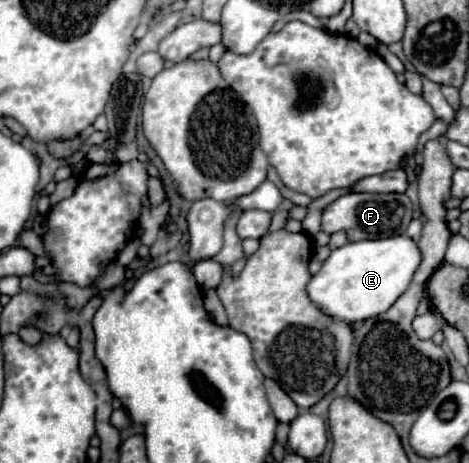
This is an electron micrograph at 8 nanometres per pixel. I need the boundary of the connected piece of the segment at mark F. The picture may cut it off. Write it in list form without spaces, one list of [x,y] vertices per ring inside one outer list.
[[[347,193],[333,201],[323,211],[321,231],[333,235],[337,231],[345,231],[351,243],[363,239],[389,239],[393,235],[403,235],[411,223],[411,201],[407,195],[389,193],[389,195],[373,195],[373,193]]]

